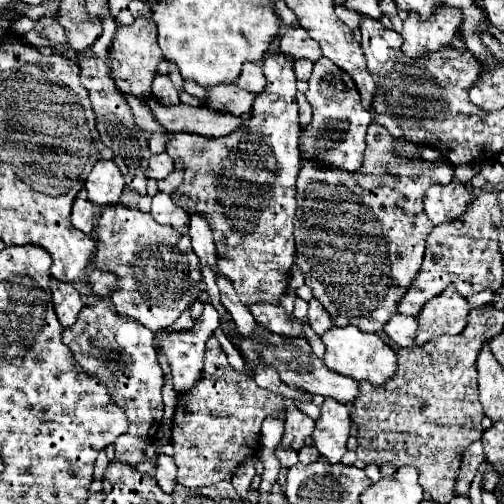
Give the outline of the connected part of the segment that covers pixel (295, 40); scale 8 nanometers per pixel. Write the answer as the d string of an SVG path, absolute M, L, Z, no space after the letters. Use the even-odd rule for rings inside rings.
M288 28L286 34L280 40L278 50L284 56L292 58L292 60L310 58L312 62L316 62L322 56L320 54L320 48L316 46L316 42L312 42L312 38L308 36L308 32L302 30L302 28Z

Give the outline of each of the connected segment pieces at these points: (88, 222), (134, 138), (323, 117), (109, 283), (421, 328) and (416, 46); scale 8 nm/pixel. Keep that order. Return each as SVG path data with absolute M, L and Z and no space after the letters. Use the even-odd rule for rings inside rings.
M80 190L72 206L72 226L90 234L94 230L94 224L96 224L96 206L92 206L84 190Z
M84 50L78 54L80 54L80 58L74 58L70 62L80 68L80 82L88 90L92 110L96 114L96 130L100 134L100 140L114 152L114 162L120 168L126 186L144 196L146 194L146 180L148 180L146 170L148 170L148 160L152 156L148 150L146 132L136 124L132 110L124 100L124 94L112 82L108 64L102 58L94 56L90 50Z
M320 58L314 64L314 72L308 80L308 86L310 88L306 90L306 100L312 108L312 122L300 134L298 148L302 160L316 160L316 164L322 164L326 168L358 172L366 150L364 136L368 124L372 122L372 116L368 110L362 108L360 94L352 78L338 66L332 66L328 58Z
M92 270L86 280L88 280L88 286L90 286L94 296L104 296L106 298L108 294L112 294L112 288L116 288L114 276L112 274L102 274L98 270Z
M448 286L436 298L428 300L416 316L418 332L414 338L414 346L424 346L426 342L442 334L460 334L460 330L464 330L468 322L468 312L470 306L466 298L462 298L456 288Z
M440 6L428 20L418 20L416 14L408 14L402 28L402 50L408 58L420 58L436 52L442 46L450 46L456 38L456 28L462 22L462 12L450 6Z

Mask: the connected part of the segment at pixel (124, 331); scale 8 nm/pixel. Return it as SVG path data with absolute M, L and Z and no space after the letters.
M94 298L92 306L82 308L80 318L74 326L64 330L64 344L72 350L76 362L100 378L108 390L112 390L112 398L116 404L126 410L130 428L114 442L116 460L136 466L142 462L142 452L148 444L154 442L154 434L160 428L162 420L162 368L156 360L156 348L152 344L152 332L142 328L136 320L124 318L112 310L104 298Z

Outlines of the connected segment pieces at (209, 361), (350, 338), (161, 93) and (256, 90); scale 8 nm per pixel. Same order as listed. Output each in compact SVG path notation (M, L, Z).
M210 336L202 378L194 388L178 396L172 418L172 458L178 466L178 482L186 488L200 488L230 480L240 462L258 450L262 420L280 412L284 412L284 398L274 392L258 392L258 384L248 374L234 370L216 336Z
M358 326L332 328L322 336L322 342L326 344L324 364L338 374L354 378L356 382L370 382L372 386L380 386L396 372L396 352L386 346L380 336L364 334L358 330Z
M158 74L152 82L152 94L164 104L164 106L172 106L172 104L178 104L180 98L178 98L178 92L176 88L172 86L170 78L168 76L162 76Z
M254 62L244 64L242 72L234 84L252 94L260 94L260 90L264 90L264 74L262 74L260 64L254 64Z

